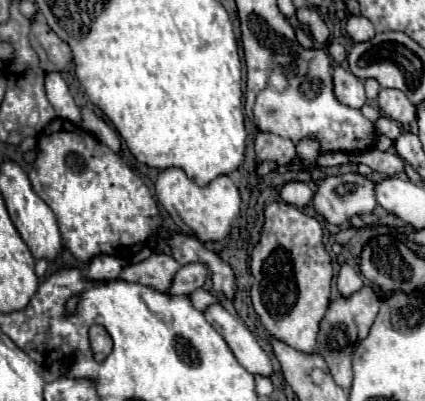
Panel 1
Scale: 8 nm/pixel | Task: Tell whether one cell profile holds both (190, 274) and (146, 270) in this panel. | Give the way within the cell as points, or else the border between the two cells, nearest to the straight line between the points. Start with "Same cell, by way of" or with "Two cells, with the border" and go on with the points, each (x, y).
Two cells, with the border (167, 292), (167, 289), (169, 289), (169, 287), (171, 286), (171, 281), (173, 280), (175, 273), (177, 273), (177, 271), (182, 266)

